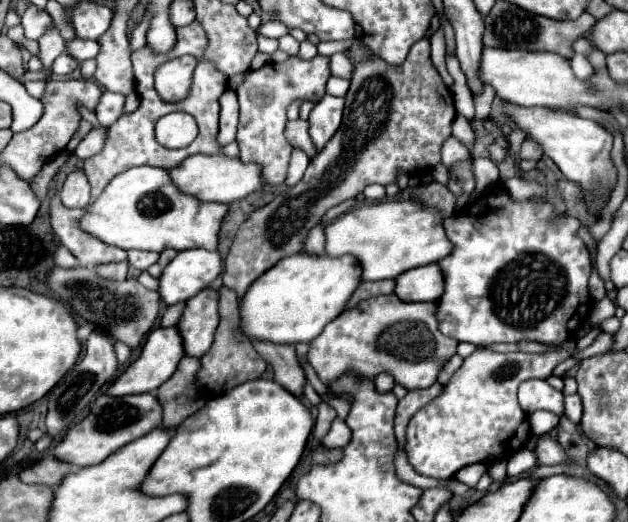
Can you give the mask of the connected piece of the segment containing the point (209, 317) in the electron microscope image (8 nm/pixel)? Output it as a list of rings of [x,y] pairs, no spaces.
[[[205,288],[187,300],[185,312],[177,324],[187,356],[201,358],[213,344],[213,336],[219,326],[217,294],[219,290]]]

